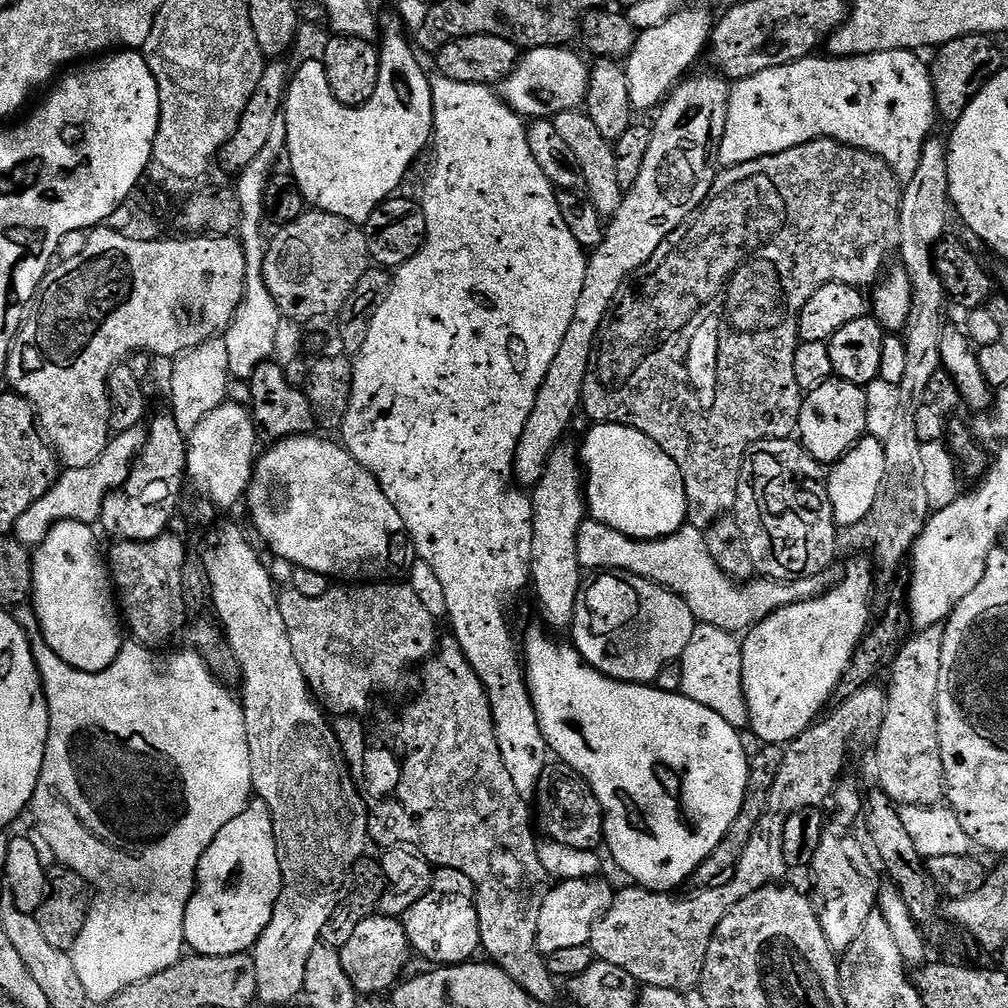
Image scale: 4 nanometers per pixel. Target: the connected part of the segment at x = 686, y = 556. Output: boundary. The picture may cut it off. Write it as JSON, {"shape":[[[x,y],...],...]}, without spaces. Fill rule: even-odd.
{"shape":[[[585,519],[583,526],[578,530],[578,560],[581,569],[588,570],[615,570],[629,572],[638,578],[646,578],[666,590],[670,590],[695,614],[697,621],[710,626],[718,626],[722,630],[733,634],[744,634],[751,630],[767,616],[773,616],[778,610],[782,610],[791,604],[797,604],[803,600],[812,600],[816,596],[827,592],[830,581],[827,575],[821,574],[802,578],[801,580],[770,580],[767,578],[753,578],[747,582],[737,582],[729,578],[714,562],[710,550],[706,546],[704,532],[699,528],[685,526],[679,528],[674,534],[664,536],[660,540],[635,540],[618,530],[614,530],[605,524],[598,524],[595,520]]]}

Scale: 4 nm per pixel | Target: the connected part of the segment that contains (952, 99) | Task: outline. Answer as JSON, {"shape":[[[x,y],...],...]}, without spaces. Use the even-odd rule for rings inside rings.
{"shape":[[[988,34],[954,38],[954,42],[940,45],[936,56],[930,60],[932,73],[932,93],[936,99],[936,111],[941,121],[955,122],[962,118],[966,106],[982,90],[982,86],[992,76],[998,75],[1005,67],[1006,60],[1000,53],[993,37]]]}

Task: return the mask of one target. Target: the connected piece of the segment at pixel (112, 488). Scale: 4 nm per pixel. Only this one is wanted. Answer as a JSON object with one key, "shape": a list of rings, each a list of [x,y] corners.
{"shape":[[[147,427],[131,428],[125,432],[113,435],[109,439],[106,450],[98,458],[98,462],[90,462],[90,466],[81,468],[64,468],[56,477],[56,484],[22,518],[18,518],[14,529],[14,538],[20,544],[26,545],[29,550],[35,550],[46,538],[46,534],[58,522],[82,522],[83,524],[95,525],[102,514],[102,506],[106,498],[113,492],[123,489],[132,472],[132,466],[140,459],[140,452],[148,441]]]}

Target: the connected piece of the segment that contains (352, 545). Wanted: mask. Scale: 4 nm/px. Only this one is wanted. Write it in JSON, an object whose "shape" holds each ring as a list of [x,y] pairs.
{"shape":[[[309,434],[307,436],[288,436],[284,440],[275,441],[271,445],[272,449],[269,450],[268,453],[261,455],[259,459],[257,459],[253,470],[252,470],[252,483],[250,485],[250,500],[252,496],[252,524],[256,527],[256,532],[258,535],[261,536],[262,539],[268,543],[268,548],[270,551],[273,552],[276,556],[281,556],[284,560],[289,560],[289,565],[298,567],[298,568],[305,568],[306,570],[314,570],[318,574],[322,574],[323,576],[329,578],[335,578],[335,576],[348,576],[344,578],[351,578],[353,581],[356,582],[396,582],[399,581],[401,578],[407,577],[404,576],[407,574],[408,571],[411,570],[415,564],[418,564],[418,557],[416,554],[416,547],[412,544],[412,539],[410,538],[410,534],[408,533],[408,527],[406,526],[406,522],[402,522],[402,514],[398,514],[398,510],[394,510],[394,506],[390,502],[390,498],[386,498],[386,494],[382,490],[382,486],[378,483],[374,477],[372,477],[369,472],[363,468],[359,462],[348,453],[348,449],[344,447],[343,443],[337,442],[336,444],[332,440],[323,440],[320,437],[320,434]]]}

